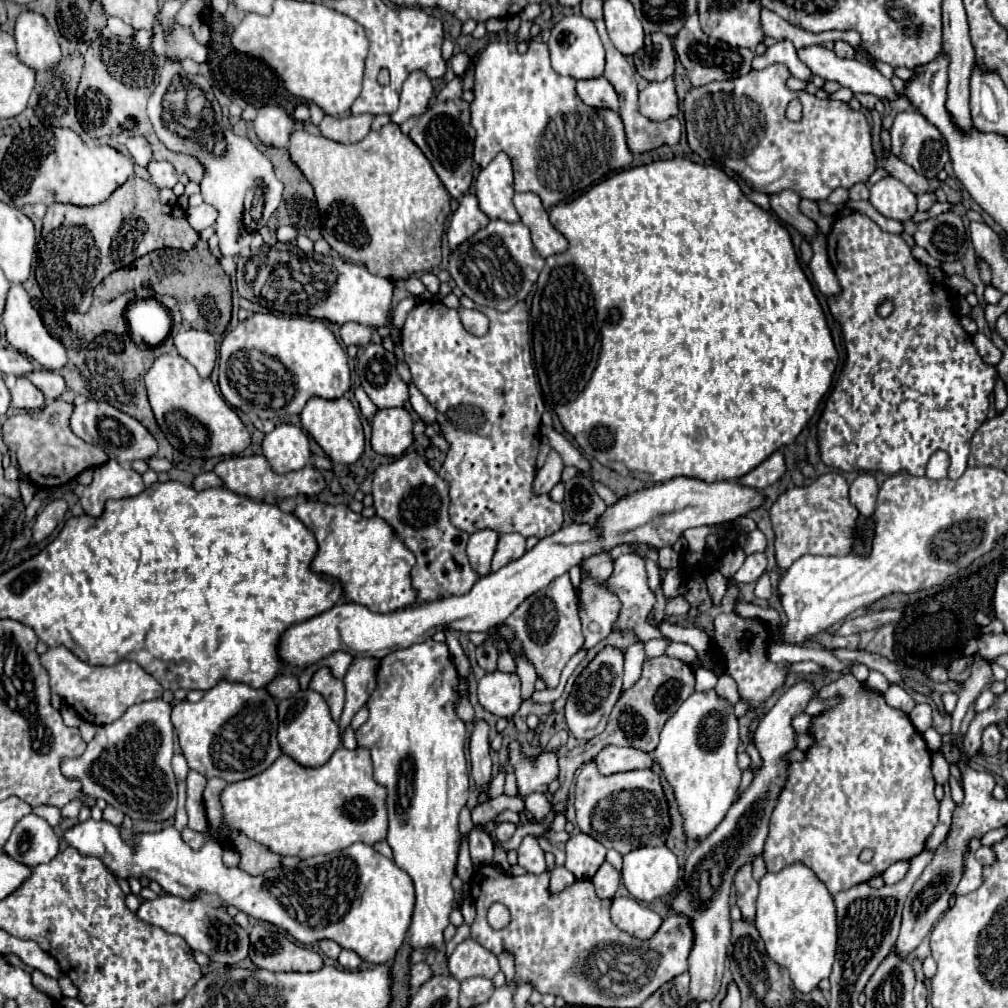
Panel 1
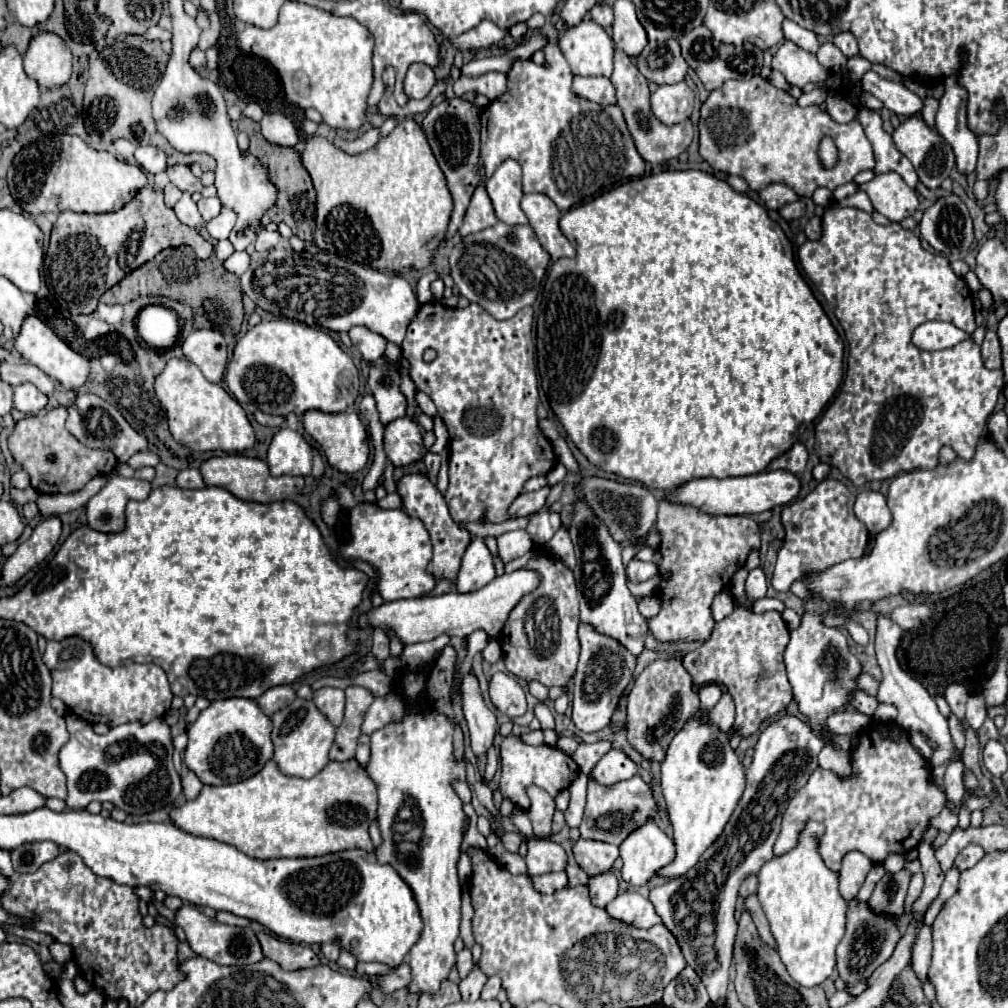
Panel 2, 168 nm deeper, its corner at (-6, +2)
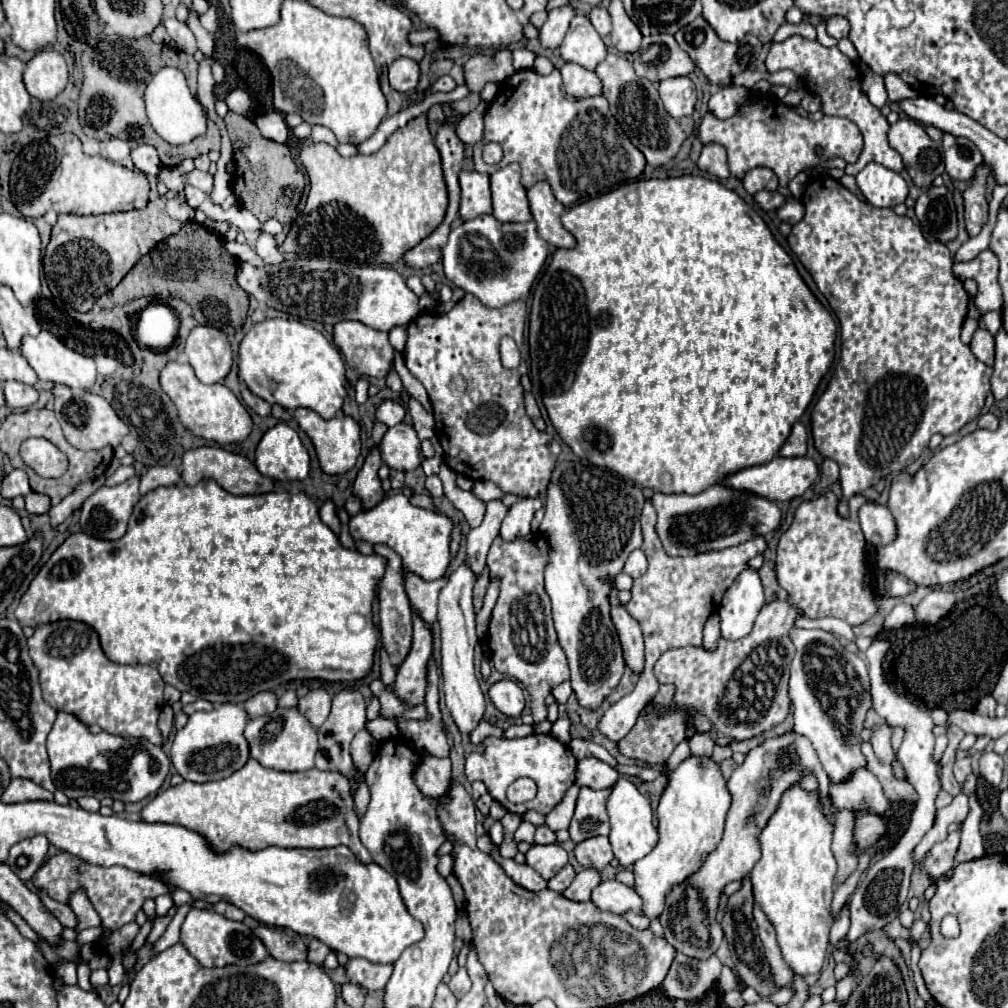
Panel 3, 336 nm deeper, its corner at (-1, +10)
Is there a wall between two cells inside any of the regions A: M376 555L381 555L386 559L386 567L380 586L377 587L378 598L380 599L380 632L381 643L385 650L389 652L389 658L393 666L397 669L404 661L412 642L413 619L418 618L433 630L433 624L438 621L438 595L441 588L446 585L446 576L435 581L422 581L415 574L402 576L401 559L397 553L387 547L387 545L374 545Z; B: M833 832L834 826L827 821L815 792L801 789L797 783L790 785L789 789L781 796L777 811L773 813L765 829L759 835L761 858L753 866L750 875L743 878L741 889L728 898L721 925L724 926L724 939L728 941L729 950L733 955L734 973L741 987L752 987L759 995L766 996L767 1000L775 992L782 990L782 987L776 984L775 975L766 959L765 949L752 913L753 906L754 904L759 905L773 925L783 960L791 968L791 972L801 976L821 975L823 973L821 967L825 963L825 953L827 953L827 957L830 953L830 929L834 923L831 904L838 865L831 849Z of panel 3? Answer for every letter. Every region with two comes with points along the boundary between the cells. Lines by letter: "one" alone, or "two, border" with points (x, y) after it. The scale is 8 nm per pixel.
A: two, border (403, 577), (404, 591), (408, 598), (413, 618)
B: two, border (749, 876), (751, 890), (754, 903)

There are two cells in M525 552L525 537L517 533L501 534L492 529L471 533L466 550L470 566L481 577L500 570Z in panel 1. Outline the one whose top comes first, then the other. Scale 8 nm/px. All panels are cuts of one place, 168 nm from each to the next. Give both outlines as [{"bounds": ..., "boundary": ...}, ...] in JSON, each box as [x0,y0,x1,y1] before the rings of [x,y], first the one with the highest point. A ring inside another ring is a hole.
[{"bounds":[466,529,501,577],"boundary":[[[483,529],[470,534],[466,553],[469,557],[470,566],[481,577],[491,572],[491,562],[500,535],[501,533],[492,529]]]},{"bounds":[491,533,526,572],"boundary":[[[517,533],[501,534],[491,562],[491,572],[500,570],[526,552],[526,538]]]}]

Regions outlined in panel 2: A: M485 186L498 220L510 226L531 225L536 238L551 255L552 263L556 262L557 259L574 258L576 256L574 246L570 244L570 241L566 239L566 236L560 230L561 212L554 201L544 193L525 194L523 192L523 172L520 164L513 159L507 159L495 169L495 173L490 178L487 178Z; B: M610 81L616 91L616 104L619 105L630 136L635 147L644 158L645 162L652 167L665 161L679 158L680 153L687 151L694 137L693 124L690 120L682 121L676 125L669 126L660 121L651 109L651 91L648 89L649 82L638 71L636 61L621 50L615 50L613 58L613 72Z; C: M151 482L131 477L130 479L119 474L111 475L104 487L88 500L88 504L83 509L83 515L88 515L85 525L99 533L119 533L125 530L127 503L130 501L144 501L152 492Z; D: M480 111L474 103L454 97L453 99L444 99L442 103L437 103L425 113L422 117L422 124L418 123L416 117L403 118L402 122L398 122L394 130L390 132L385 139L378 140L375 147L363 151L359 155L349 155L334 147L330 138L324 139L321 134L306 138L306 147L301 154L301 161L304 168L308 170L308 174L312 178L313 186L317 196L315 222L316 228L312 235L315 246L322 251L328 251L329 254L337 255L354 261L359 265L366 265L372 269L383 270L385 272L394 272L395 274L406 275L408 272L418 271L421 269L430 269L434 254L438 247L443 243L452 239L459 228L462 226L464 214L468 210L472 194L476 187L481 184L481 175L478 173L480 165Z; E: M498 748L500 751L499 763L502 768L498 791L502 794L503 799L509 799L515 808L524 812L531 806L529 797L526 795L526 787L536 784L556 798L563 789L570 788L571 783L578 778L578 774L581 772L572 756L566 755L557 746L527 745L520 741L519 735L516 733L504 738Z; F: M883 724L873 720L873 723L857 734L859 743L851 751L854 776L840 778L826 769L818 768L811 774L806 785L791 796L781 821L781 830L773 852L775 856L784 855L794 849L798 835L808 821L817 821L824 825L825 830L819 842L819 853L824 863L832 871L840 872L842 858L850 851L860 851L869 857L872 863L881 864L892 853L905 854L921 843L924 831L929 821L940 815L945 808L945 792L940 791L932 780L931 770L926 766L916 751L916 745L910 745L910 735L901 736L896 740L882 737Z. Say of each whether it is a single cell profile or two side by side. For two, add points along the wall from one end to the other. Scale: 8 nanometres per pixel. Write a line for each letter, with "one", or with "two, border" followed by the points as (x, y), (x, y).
A: two, border (524, 193), (520, 199), (520, 208), (529, 223)
B: one
C: one
D: two, border (421, 125), (420, 128), (445, 178), (452, 199), (452, 209), (443, 241)
E: one
F: one

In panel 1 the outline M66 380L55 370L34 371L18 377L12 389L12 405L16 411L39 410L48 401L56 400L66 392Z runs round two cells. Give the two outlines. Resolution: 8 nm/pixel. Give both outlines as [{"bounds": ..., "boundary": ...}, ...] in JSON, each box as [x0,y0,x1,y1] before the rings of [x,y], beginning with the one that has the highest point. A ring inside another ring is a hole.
[{"bounds":[26,369,66,401],"boundary":[[[42,369],[29,373],[26,377],[42,391],[48,401],[59,399],[66,392],[66,380],[55,370]]]},{"bounds":[11,377,48,411],"boundary":[[[18,377],[11,399],[16,411],[39,410],[48,402],[42,391],[27,377]]]}]

